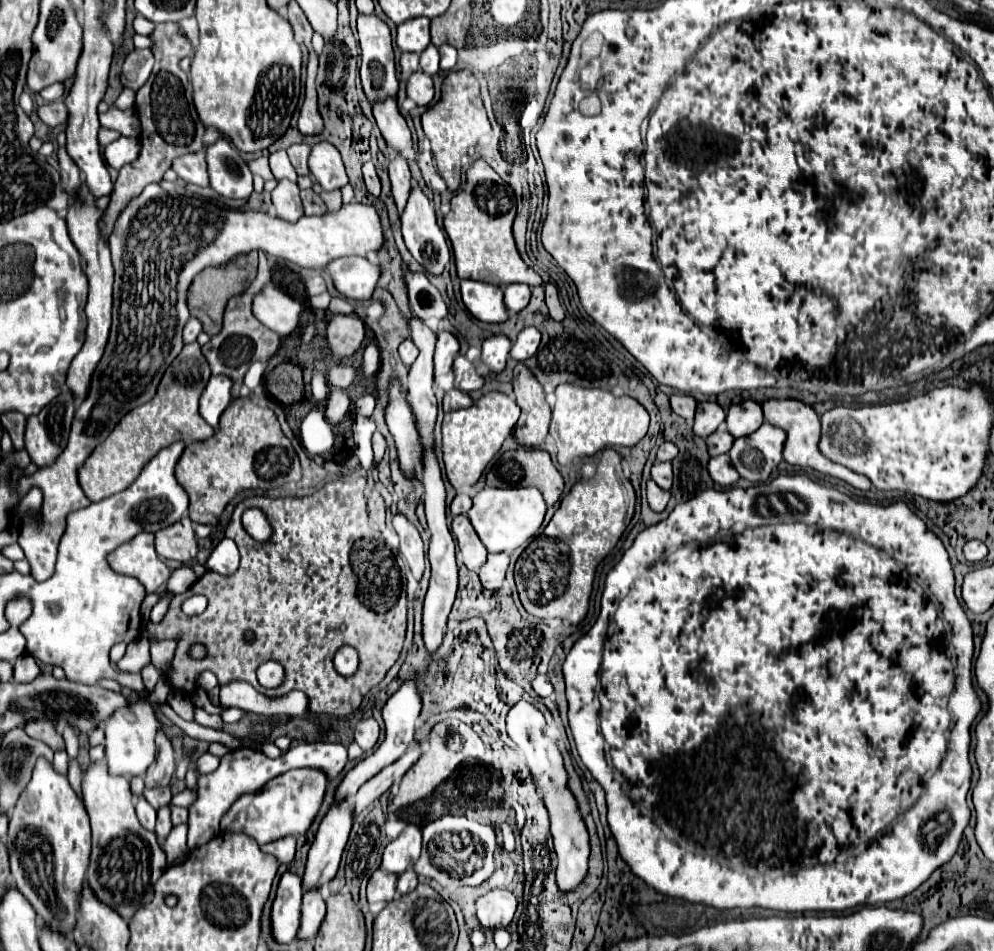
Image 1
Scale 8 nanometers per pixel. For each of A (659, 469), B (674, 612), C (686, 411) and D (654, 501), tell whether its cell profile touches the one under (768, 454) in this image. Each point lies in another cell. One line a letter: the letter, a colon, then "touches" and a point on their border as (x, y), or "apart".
A: apart
B: touches (764, 481)
C: apart
D: apart

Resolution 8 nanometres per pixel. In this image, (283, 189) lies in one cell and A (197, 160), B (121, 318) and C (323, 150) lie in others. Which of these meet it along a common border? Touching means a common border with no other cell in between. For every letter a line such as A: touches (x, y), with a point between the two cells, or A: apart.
A: apart
B: touches (287, 220)
C: apart

